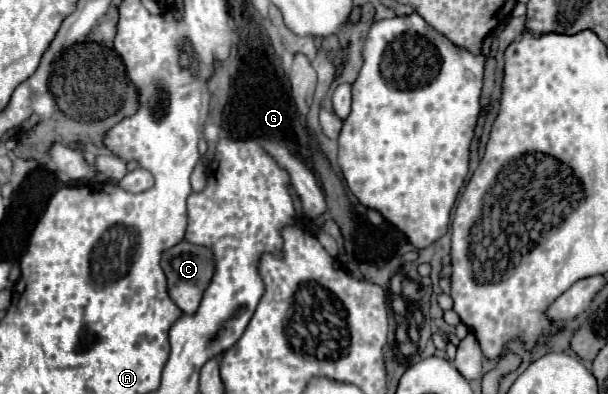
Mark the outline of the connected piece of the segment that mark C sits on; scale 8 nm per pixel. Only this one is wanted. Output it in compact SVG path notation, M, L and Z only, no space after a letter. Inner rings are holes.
M186 240L178 242L176 246L172 246L170 250L164 250L162 252L162 260L160 260L160 266L166 274L166 280L168 280L168 294L172 298L172 302L186 314L194 314L196 308L200 306L200 300L202 300L202 292L204 288L208 286L212 274L214 274L214 256L208 248L204 246L196 246L196 244L190 244Z

